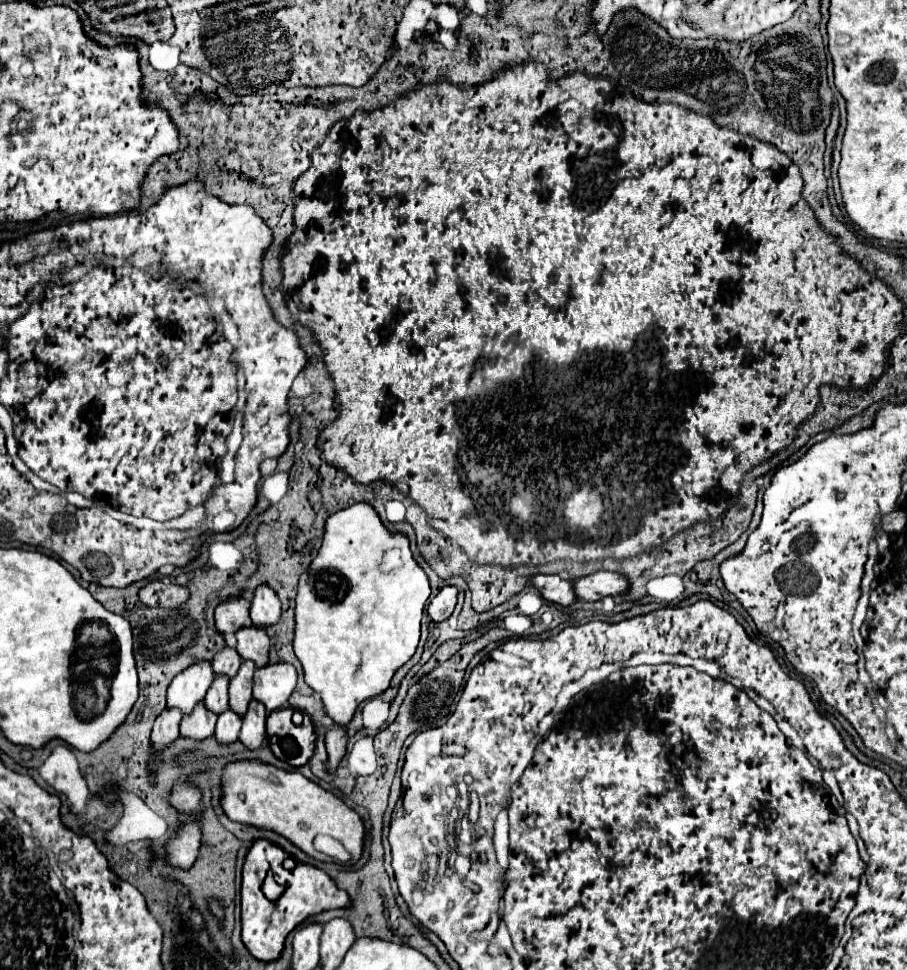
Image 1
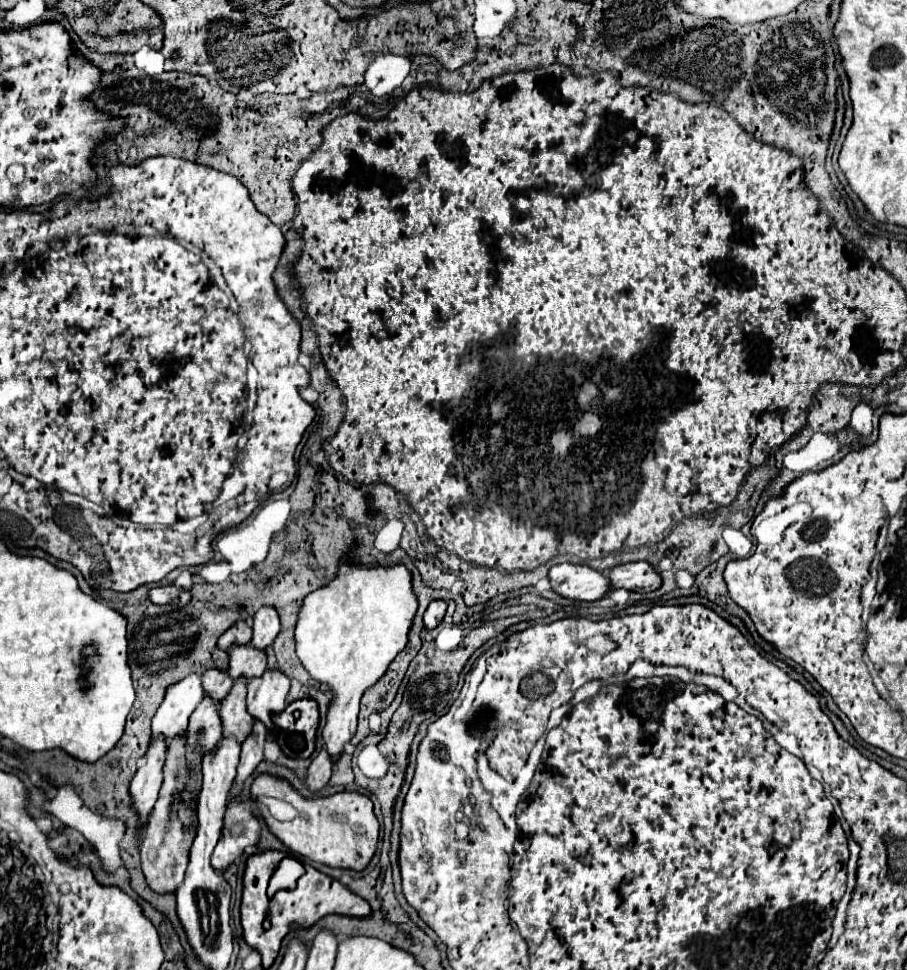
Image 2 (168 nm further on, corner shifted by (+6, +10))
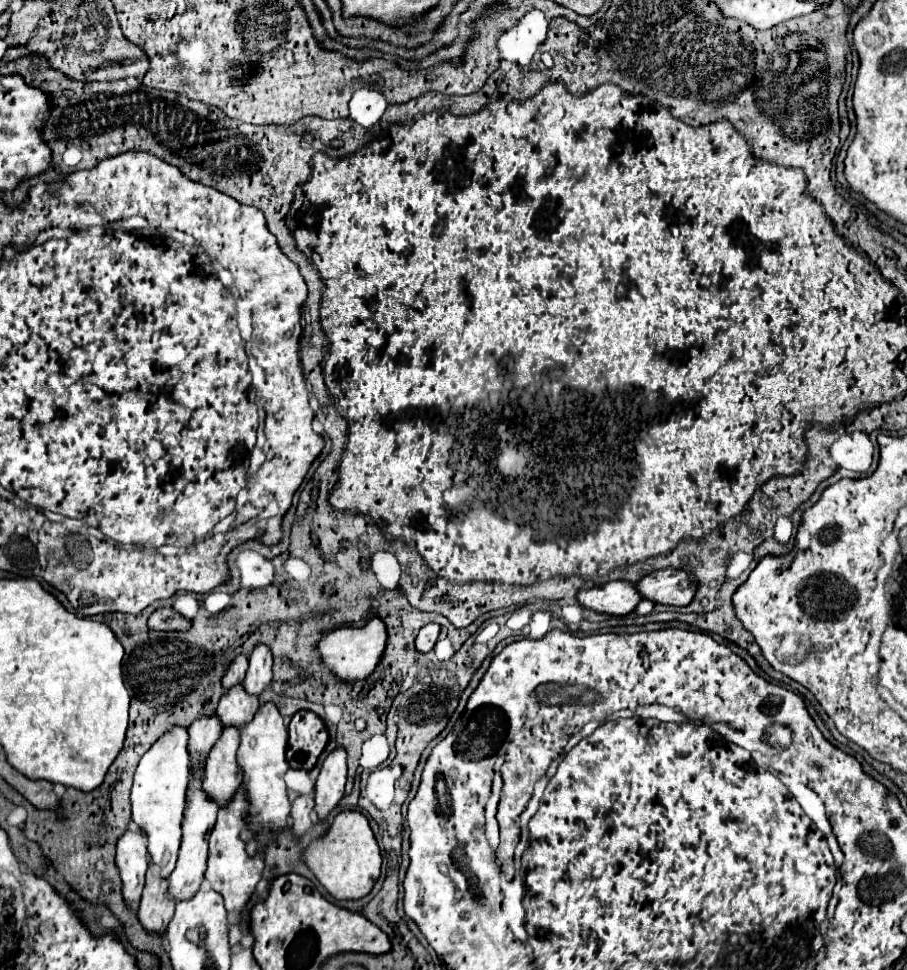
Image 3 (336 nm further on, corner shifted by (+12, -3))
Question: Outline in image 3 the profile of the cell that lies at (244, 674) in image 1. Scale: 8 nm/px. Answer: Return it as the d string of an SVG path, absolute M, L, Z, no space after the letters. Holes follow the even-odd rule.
M234 726L222 728L220 738L212 746L206 762L204 790L214 796L214 800L222 806L234 796L234 792L242 784L242 768L238 764L238 746L240 732Z

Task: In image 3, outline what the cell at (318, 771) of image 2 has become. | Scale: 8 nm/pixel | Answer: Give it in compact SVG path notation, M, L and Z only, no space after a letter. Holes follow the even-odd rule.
M314 792L304 794L292 802L292 818L294 818L294 834L302 834L310 828L314 818Z

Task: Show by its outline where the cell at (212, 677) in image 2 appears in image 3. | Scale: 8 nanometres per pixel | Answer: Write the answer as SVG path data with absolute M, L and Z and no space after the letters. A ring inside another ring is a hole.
M218 714L196 718L188 728L188 732L190 732L190 740L188 740L190 752L208 754L208 748L216 742L216 736L220 736L220 728L222 728L222 724L220 724Z

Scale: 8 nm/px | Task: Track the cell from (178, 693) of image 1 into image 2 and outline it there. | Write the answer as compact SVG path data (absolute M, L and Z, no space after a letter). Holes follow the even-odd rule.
M188 675L172 685L152 719L152 737L162 737L166 743L174 737L182 737L188 729L190 715L202 701L202 695L202 681L198 675Z

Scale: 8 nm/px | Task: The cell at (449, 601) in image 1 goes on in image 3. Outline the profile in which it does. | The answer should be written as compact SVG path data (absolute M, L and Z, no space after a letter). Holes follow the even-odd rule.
M430 622L430 624L422 626L420 632L418 632L418 636L416 636L416 648L418 648L420 652L432 650L434 644L436 644L436 640L438 640L438 634L440 634L440 626L438 626L438 624Z

